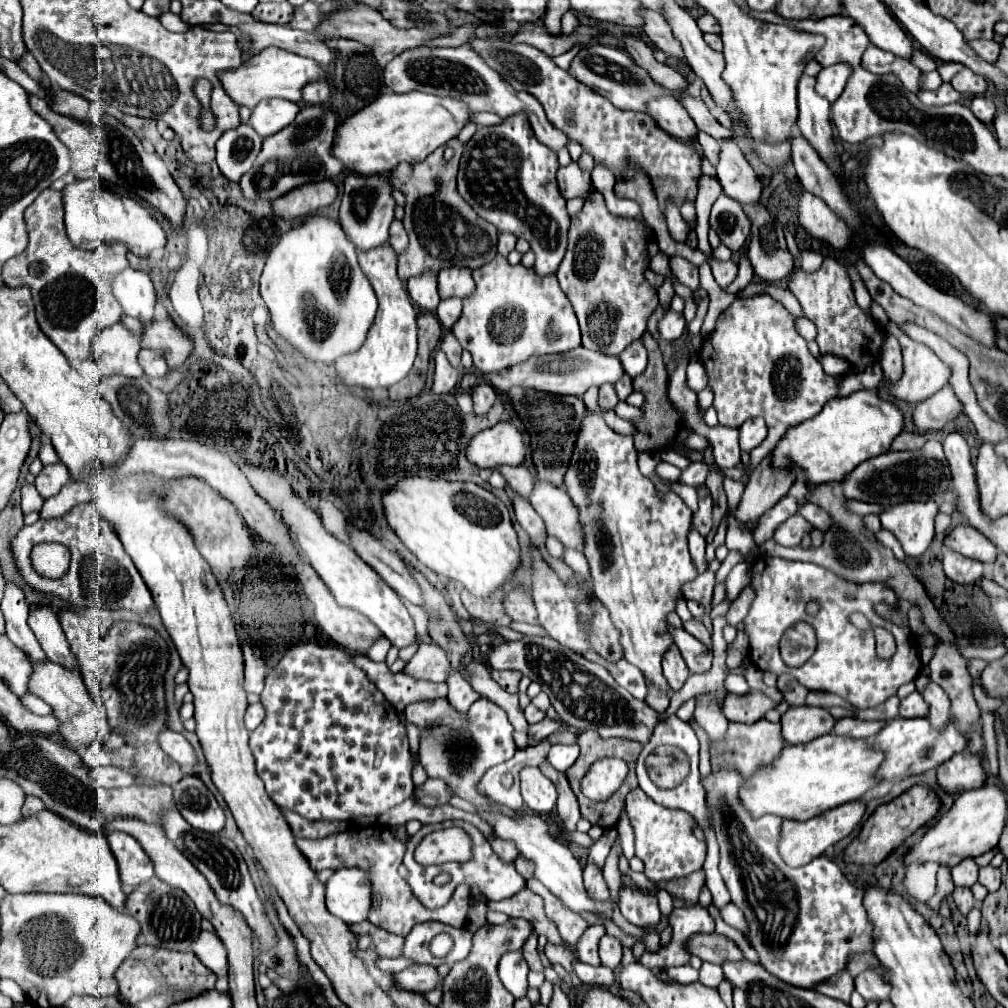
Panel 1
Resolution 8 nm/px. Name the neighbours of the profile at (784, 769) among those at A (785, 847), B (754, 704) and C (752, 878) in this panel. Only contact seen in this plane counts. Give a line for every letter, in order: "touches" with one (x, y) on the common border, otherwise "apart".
A: touches (819, 813)
B: apart
C: touches (748, 810)

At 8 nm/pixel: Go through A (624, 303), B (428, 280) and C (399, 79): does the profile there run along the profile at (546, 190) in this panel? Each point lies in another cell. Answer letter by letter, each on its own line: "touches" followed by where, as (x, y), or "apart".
A: touches (566, 244)
B: apart
C: touches (532, 129)

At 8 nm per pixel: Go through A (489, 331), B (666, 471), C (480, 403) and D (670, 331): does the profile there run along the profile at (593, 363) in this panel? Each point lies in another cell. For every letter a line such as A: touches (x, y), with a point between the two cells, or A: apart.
A: touches (530, 358)
B: apart
C: touches (491, 386)
D: apart

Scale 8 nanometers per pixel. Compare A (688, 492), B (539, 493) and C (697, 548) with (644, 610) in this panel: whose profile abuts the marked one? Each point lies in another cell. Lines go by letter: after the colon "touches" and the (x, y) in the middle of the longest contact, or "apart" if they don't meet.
A: touches (682, 500)
B: touches (578, 516)
C: touches (689, 551)

